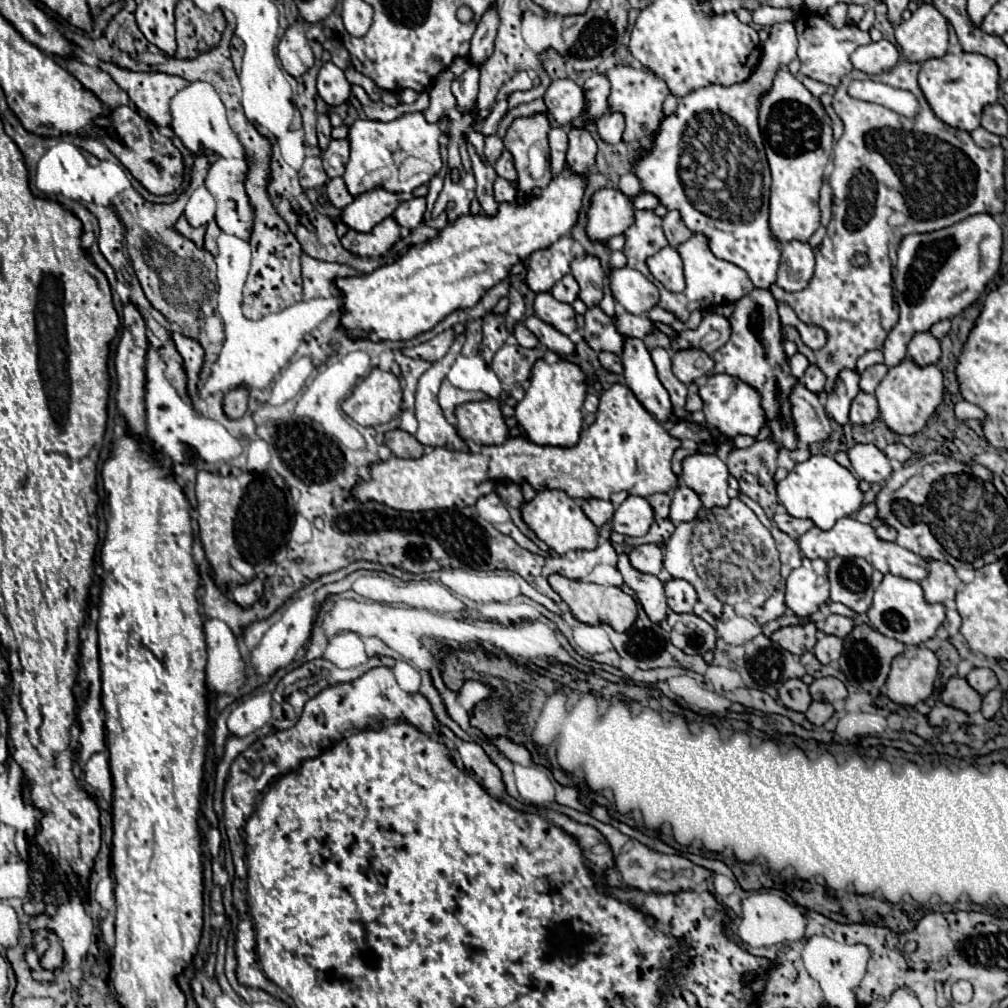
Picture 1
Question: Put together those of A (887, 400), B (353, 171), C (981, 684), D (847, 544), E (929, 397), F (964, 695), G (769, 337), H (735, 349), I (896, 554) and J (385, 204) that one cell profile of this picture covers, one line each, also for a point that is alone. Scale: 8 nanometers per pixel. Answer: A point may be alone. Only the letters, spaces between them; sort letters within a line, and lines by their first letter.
A E
B
C
D I
F
G H
J

